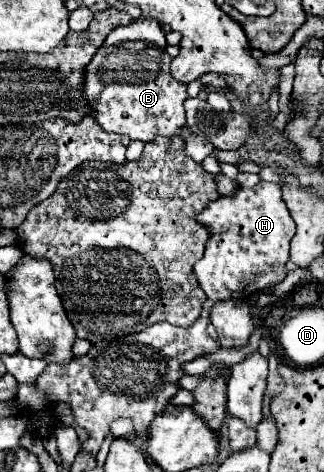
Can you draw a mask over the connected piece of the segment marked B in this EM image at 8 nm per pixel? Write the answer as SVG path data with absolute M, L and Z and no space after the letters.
M138 18L126 26L112 28L112 32L106 36L106 40L102 42L102 46L98 48L98 52L84 70L82 90L96 122L106 132L114 132L120 136L126 134L130 136L130 140L152 142L156 136L174 136L180 134L180 128L186 124L184 116L184 100L188 98L186 84L174 80L170 74L170 56L166 52L166 38L156 20Z

